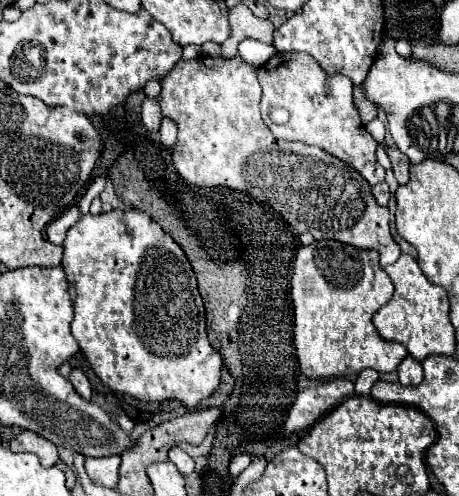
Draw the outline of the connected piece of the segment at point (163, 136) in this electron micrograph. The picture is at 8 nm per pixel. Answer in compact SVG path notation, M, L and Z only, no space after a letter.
M162 118L162 124L160 124L160 140L164 146L172 148L176 144L176 136L178 136L178 128L176 128L176 122L174 120L166 120Z

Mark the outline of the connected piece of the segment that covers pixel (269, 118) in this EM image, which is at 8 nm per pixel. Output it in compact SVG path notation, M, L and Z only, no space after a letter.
M304 52L276 54L258 68L262 86L262 120L278 140L296 140L318 146L328 154L348 162L370 184L384 182L384 168L376 160L378 142L364 128L352 98L352 82L342 76L326 76L320 64Z

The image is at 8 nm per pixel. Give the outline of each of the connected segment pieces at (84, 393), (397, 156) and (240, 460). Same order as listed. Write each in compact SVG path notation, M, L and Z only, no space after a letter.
M74 368L74 370L72 370L72 374L70 374L70 382L72 382L74 390L76 390L84 400L90 400L90 396L92 396L90 382L88 382L88 378L82 374L80 368Z
M386 148L390 160L392 160L392 172L398 180L398 184L406 184L408 182L408 174L410 174L410 160L408 156L404 156L398 148Z
M238 454L234 460L232 460L232 464L230 464L230 474L232 474L232 478L236 480L242 472L244 472L244 468L248 466L248 456L244 456L244 454Z

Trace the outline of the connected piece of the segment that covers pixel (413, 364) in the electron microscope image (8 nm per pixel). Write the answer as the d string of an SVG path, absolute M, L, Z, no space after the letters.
M406 356L398 366L398 378L402 386L418 386L422 382L422 366L412 356Z

